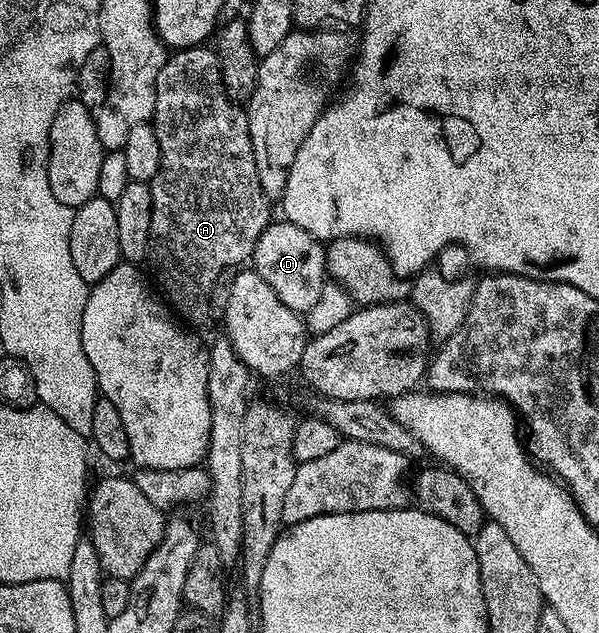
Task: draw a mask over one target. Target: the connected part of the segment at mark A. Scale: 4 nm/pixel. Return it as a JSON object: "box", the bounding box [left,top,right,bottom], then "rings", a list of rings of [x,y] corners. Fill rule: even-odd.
{"box":[149,47,273,330],"rings":[[[214,47],[181,48],[168,55],[161,74],[157,74],[153,127],[161,146],[161,166],[149,182],[153,198],[149,265],[159,279],[158,287],[166,303],[192,329],[199,330],[202,324],[212,323],[210,298],[222,273],[250,261],[257,240],[273,220],[272,201],[261,190],[261,178],[257,174],[246,111],[226,93],[223,70]]]}

